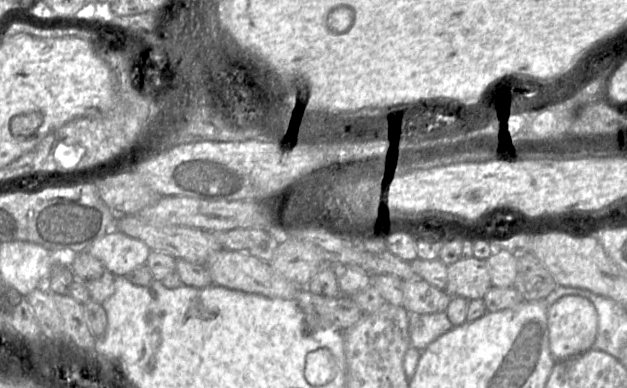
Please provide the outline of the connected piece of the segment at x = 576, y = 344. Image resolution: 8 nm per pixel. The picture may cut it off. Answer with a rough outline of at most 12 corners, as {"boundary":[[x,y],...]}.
{"boundary":[[562,296],[547,310],[555,361],[580,356],[597,334],[592,302]]}

